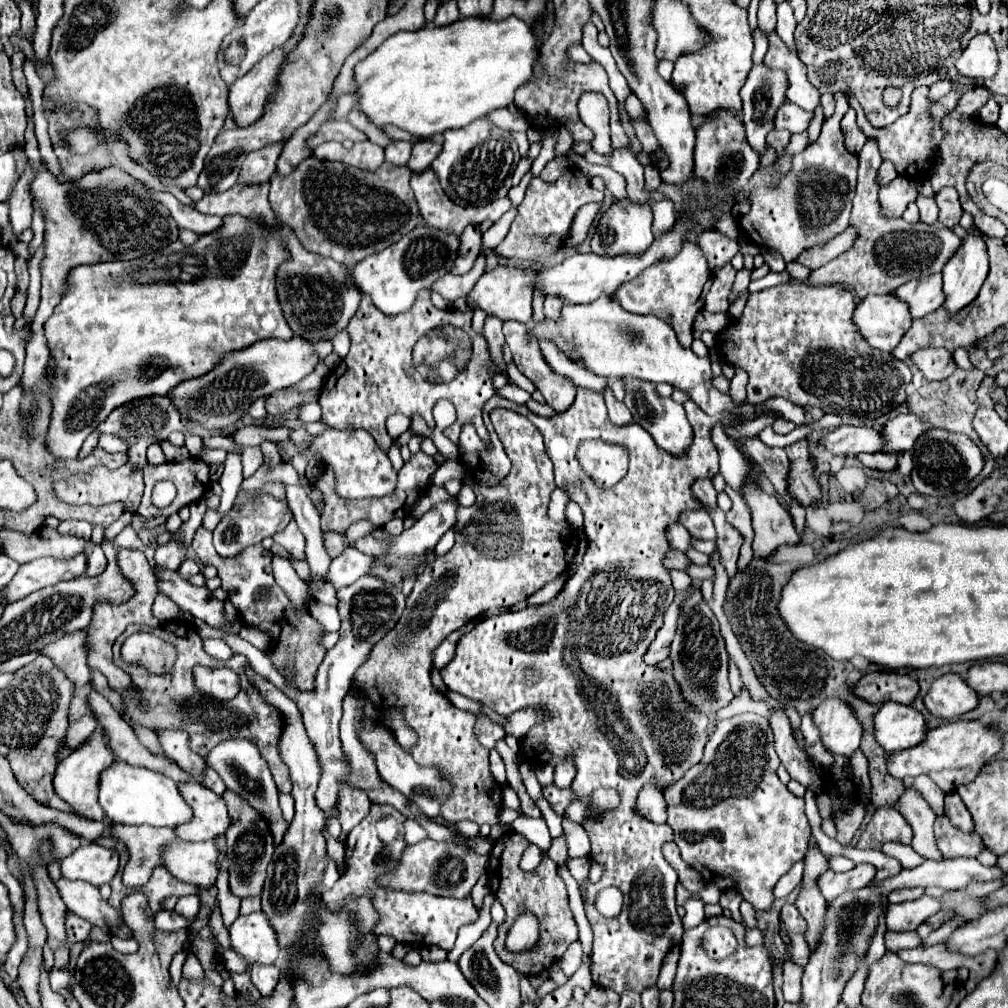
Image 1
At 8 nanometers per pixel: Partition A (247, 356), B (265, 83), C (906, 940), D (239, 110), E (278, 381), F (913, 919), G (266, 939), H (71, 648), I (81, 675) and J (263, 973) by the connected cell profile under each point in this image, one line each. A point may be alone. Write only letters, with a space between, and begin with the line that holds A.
A E
B D
C
F
G
H I
J

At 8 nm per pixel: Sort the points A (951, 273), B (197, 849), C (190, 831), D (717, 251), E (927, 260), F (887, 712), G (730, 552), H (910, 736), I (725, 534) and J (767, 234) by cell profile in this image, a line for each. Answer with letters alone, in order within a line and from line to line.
A
B
C
D
E
F H
G I
J

